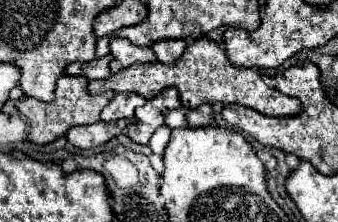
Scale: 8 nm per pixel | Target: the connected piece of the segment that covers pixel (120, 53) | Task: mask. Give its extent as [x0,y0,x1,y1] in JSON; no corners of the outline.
[109,38,157,72]

